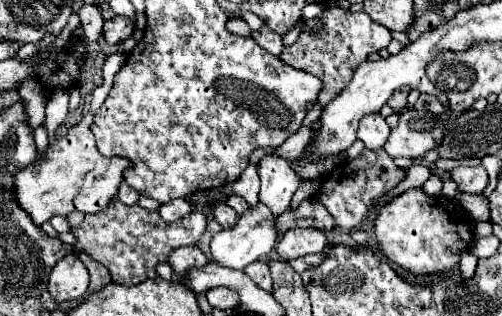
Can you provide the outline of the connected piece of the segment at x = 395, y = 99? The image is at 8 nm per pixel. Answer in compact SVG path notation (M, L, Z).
M398 89L398 91L394 91L394 95L388 99L388 105L390 105L396 113L402 113L402 111L406 109L408 91L410 91L410 89Z

